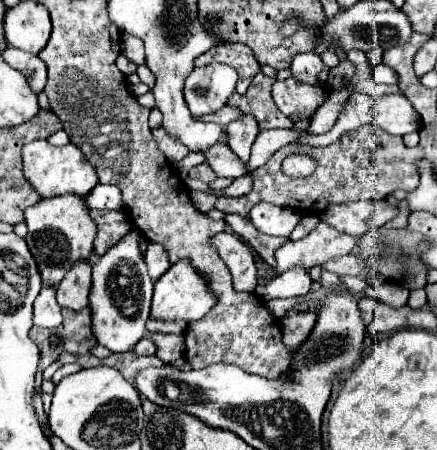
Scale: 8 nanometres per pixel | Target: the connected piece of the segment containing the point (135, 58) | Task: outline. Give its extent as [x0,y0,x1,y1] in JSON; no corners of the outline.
[121,35,145,65]

